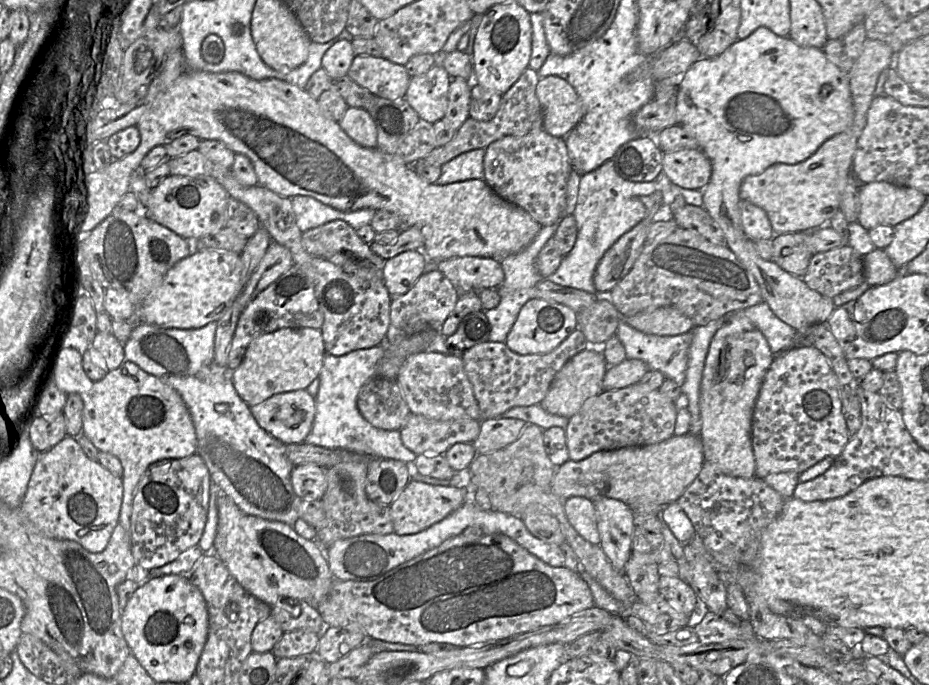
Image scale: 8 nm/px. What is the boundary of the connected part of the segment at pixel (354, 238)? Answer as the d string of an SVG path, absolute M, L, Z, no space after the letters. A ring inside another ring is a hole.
M335 220L319 227L310 229L302 234L302 244L305 250L317 257L328 258L336 253L350 254L354 259L358 259L364 265L377 268L383 271L386 260L375 254L370 245L365 243L358 235L356 230L342 220Z

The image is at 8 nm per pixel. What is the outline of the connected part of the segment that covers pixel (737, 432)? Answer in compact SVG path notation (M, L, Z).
M731 313L709 346L700 383L700 438L704 459L732 477L752 478L756 463L752 449L752 416L764 376L774 355L767 340L742 313Z

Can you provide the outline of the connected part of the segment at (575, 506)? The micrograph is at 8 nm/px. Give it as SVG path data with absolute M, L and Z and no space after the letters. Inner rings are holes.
M581 496L570 497L564 501L564 510L568 521L579 535L592 544L600 544L601 538L592 500Z

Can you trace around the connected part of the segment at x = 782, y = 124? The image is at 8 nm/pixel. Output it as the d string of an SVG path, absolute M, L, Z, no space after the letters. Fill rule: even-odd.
M759 27L748 37L736 40L721 55L700 58L688 68L677 88L676 112L678 125L692 134L712 164L711 179L703 189L703 207L719 225L727 247L754 276L763 302L780 320L797 331L826 323L835 309L832 299L812 290L801 277L790 274L757 253L754 240L747 236L741 223L739 190L747 176L759 174L776 163L800 163L813 155L826 140L851 125L854 109L848 75L830 62L822 49L800 46L789 37L780 37L766 27Z

